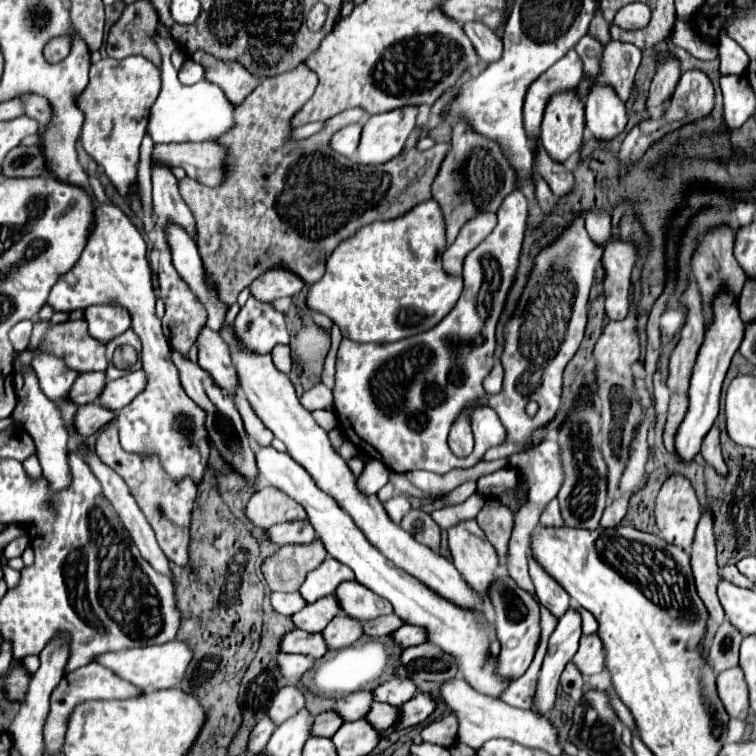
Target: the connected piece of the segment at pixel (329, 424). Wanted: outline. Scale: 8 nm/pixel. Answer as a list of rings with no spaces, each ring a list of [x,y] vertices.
[[[316,409],[316,411],[312,411],[312,417],[314,417],[316,423],[318,423],[322,429],[326,429],[326,431],[330,431],[330,429],[336,427],[336,417],[334,417],[330,411],[326,411],[326,409]]]

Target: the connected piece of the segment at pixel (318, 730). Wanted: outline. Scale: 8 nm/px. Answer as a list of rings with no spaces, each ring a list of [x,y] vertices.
[[[324,711],[324,713],[314,717],[312,735],[316,735],[316,737],[332,737],[336,733],[336,729],[340,729],[342,723],[344,723],[344,719],[338,713]]]

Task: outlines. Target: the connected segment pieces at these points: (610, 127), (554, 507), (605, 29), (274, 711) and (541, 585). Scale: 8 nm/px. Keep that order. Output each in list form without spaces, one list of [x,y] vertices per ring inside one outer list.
[[[594,83],[586,97],[586,127],[596,141],[610,141],[624,131],[628,121],[624,103],[612,87]]]
[[[552,499],[552,501],[544,507],[540,519],[542,519],[544,525],[552,525],[552,527],[564,525],[564,521],[562,521],[562,517],[560,517],[560,509],[558,509],[558,499]]]
[[[596,9],[594,19],[590,21],[590,27],[588,27],[588,34],[594,36],[603,45],[607,45],[612,40],[609,27],[610,25],[603,18],[601,10]]]
[[[282,687],[276,697],[272,699],[272,705],[268,709],[270,719],[280,725],[282,721],[290,719],[294,713],[298,713],[304,707],[304,695],[298,687]]]
[[[528,559],[528,565],[530,565],[530,579],[532,579],[534,587],[536,587],[536,595],[538,595],[540,603],[542,603],[552,615],[560,617],[560,615],[566,611],[566,607],[570,605],[568,593],[566,593],[560,585],[556,585],[556,581],[552,581],[552,577],[550,577],[548,573],[544,573],[544,571],[536,565],[536,561]]]

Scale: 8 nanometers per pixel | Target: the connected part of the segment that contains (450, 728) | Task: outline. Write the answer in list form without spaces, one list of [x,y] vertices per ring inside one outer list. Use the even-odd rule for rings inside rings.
[[[450,713],[444,719],[426,725],[420,735],[422,735],[422,741],[426,743],[434,743],[450,749],[452,741],[456,739],[456,733],[458,733],[458,721],[456,721],[456,715]]]

